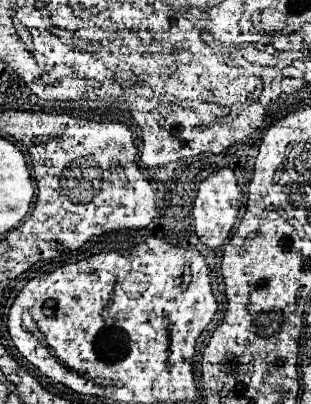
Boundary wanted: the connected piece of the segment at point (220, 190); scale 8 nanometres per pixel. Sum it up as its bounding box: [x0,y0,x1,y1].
[194,167,242,247]

